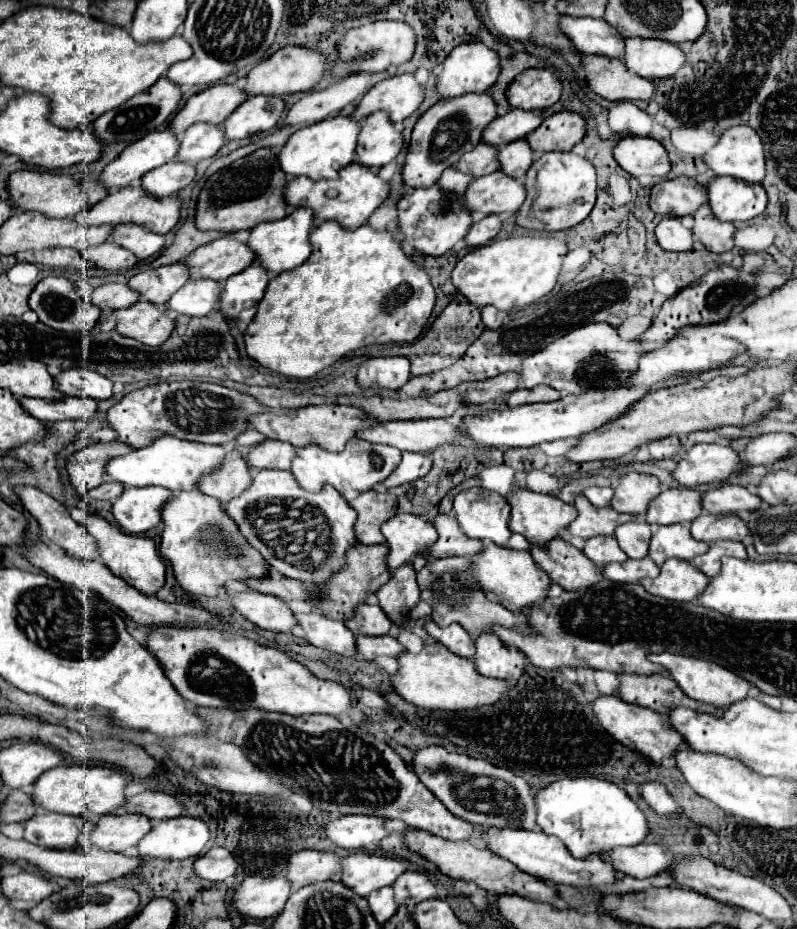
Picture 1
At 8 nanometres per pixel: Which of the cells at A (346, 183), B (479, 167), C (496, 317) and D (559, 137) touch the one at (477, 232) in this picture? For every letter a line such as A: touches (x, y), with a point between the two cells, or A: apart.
A: apart
B: apart
C: apart
D: apart

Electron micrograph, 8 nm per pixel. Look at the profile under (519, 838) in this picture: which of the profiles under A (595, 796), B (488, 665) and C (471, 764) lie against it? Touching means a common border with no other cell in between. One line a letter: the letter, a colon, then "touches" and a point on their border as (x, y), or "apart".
A: touches (566, 847)
B: apart
C: touches (513, 828)

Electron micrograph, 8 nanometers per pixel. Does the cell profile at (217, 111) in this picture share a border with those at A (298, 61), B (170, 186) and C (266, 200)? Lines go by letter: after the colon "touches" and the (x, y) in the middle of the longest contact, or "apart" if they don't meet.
A: touches (245, 90)
B: apart
C: apart

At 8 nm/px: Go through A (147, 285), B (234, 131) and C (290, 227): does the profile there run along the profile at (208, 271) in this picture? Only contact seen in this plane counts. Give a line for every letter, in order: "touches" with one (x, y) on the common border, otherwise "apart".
A: touches (189, 268)
B: apart
C: touches (252, 250)

